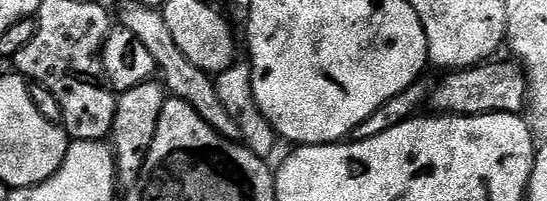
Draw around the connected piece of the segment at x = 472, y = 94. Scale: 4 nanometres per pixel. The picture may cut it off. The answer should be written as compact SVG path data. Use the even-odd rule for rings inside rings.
M494 58L472 68L450 71L431 88L431 104L436 111L451 116L482 116L488 112L524 113L527 108L529 81L520 63L508 64L502 58Z

